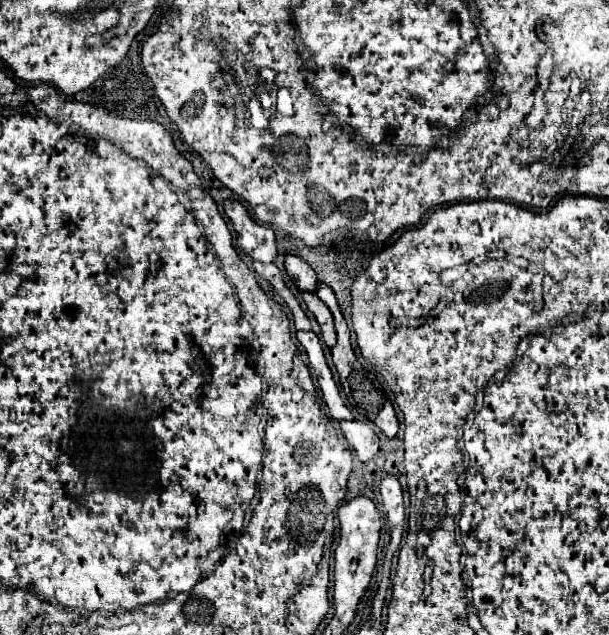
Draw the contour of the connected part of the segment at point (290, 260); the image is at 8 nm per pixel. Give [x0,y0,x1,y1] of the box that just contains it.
[285,255,317,291]

